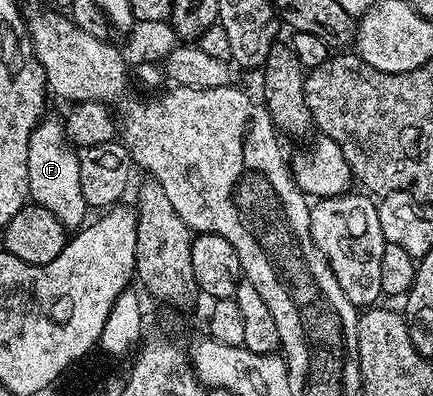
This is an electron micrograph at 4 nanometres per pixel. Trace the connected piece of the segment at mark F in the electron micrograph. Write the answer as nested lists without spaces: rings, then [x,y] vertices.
[[[47,115],[38,121],[37,126],[32,130],[32,138],[28,138],[28,190],[30,200],[33,203],[44,206],[67,230],[78,230],[87,223],[88,209],[84,202],[84,193],[80,191],[80,166],[78,165],[79,153],[75,151],[69,140],[66,138],[66,125],[61,119]]]

